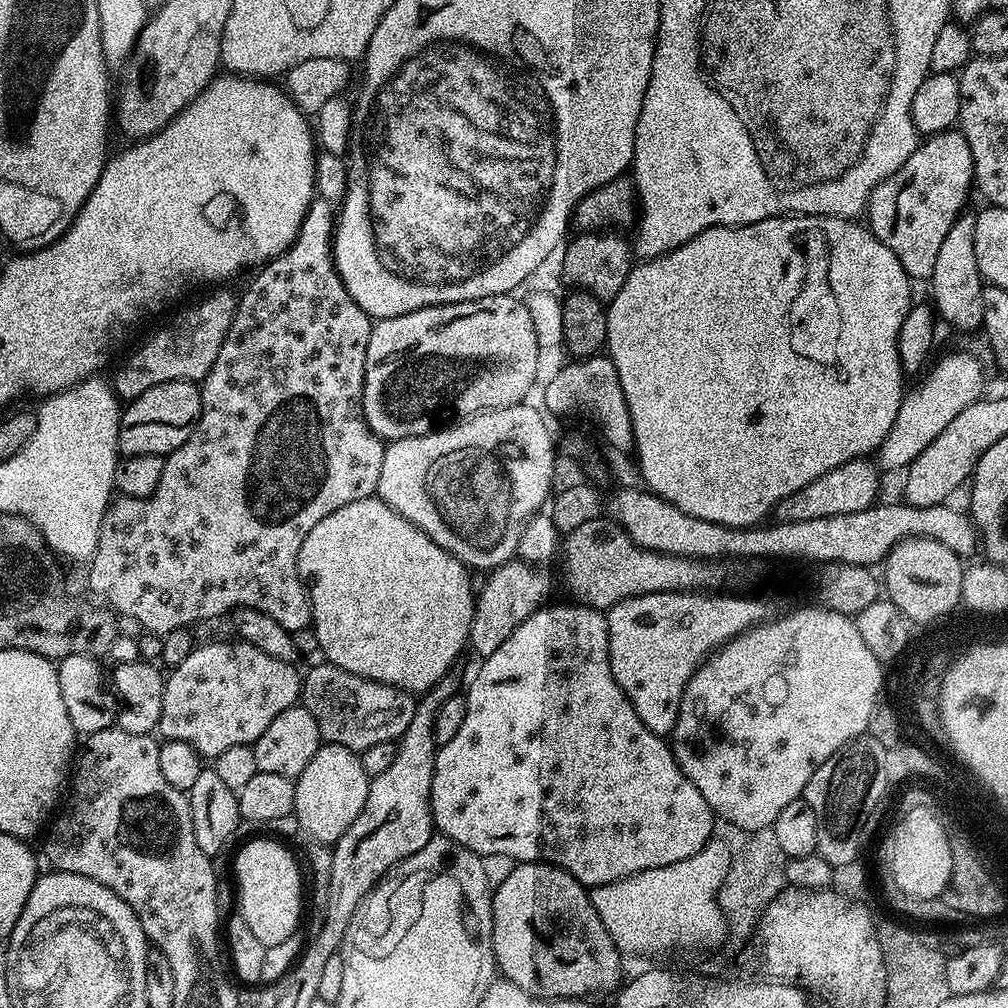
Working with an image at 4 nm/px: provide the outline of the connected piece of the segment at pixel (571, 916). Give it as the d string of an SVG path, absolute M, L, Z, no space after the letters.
M520 862L509 868L512 869L501 878L500 885L498 883L495 885L492 893L492 949L494 950L494 958L496 959L499 975L503 979L514 982L514 986L518 986L518 990L526 990L531 996L539 996L542 1000L588 998L591 997L591 992L610 991L609 993L611 993L621 983L620 959L622 959L622 953L610 938L606 926L602 926L602 918L598 918L598 910L594 910L589 889L585 885L578 883L566 870L556 868L552 864Z

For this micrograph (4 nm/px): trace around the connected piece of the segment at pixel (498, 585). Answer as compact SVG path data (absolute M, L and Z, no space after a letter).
M513 558L487 573L485 580L488 581L481 588L479 585L475 593L476 605L468 635L468 644L477 652L477 657L483 658L501 651L507 645L504 643L512 640L514 630L523 626L530 614L549 603L552 584L544 571L543 567Z

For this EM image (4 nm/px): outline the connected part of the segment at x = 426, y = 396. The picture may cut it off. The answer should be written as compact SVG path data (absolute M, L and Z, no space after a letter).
M512 294L503 296L487 296L481 300L467 300L453 304L439 304L426 306L422 310L414 310L410 314L398 314L398 318L386 318L373 323L370 342L366 346L366 366L364 367L364 385L362 386L362 410L364 421L370 426L375 436L385 442L410 438L411 436L425 436L437 426L451 426L459 421L477 416L480 412L489 412L495 408L505 408L521 403L524 396L532 388L536 380L536 363L540 360L542 346L534 334L534 324L530 322L530 312L523 299L515 300Z

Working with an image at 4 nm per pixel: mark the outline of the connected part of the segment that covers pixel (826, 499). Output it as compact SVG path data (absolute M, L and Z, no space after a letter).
M857 458L822 474L822 478L814 478L802 490L794 490L786 498L776 503L775 519L779 522L810 522L810 518L830 518L834 514L854 514L858 510L866 510L877 503L880 492L880 476L875 463L871 459Z

